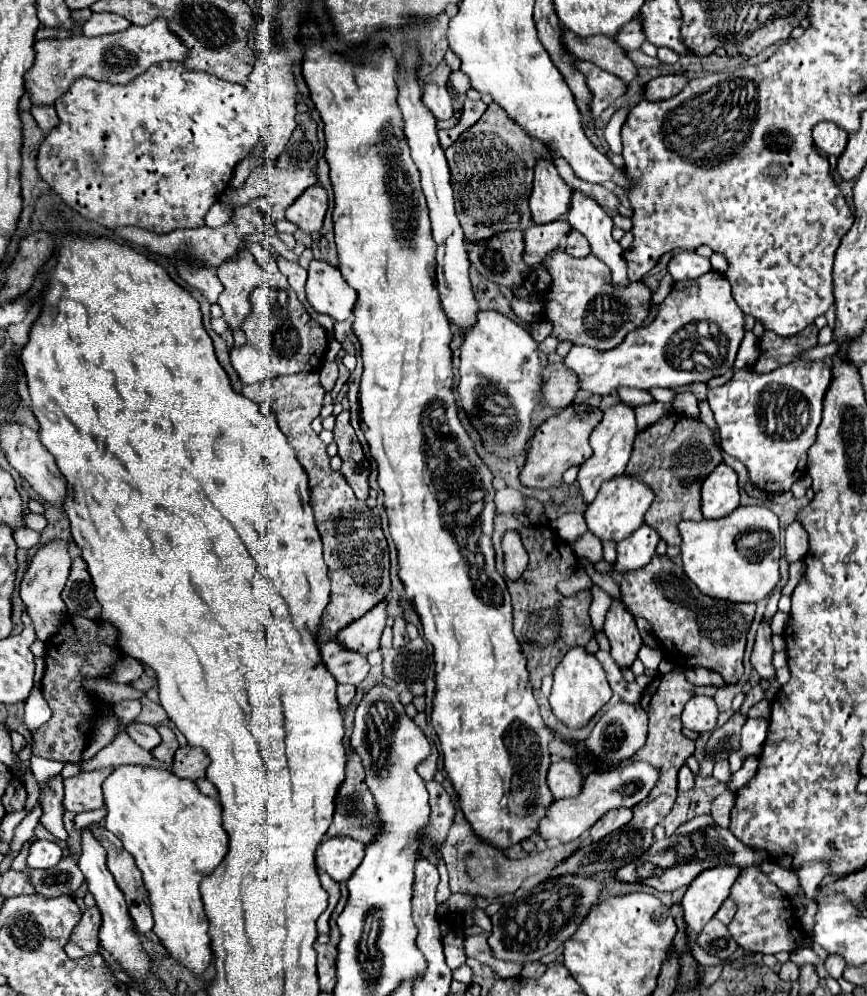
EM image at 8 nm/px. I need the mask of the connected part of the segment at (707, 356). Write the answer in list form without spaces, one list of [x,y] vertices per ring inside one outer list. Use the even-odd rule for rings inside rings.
[[[707,272],[691,282],[675,282],[669,296],[659,306],[655,320],[649,326],[643,326],[643,328],[629,332],[627,338],[617,348],[595,350],[595,348],[587,348],[587,346],[573,346],[571,352],[565,356],[565,364],[567,364],[567,368],[571,368],[579,376],[579,384],[583,390],[593,392],[593,394],[601,394],[601,396],[609,394],[613,390],[619,390],[623,386],[643,388],[643,390],[653,388],[653,386],[681,388],[681,386],[693,384],[693,382],[709,382],[717,374],[715,368],[721,374],[731,370],[739,342],[743,340],[743,334],[745,334],[743,312],[731,296],[729,280],[723,274],[719,276],[717,272]],[[703,322],[707,324],[707,330],[703,332],[705,336],[699,332],[699,324],[703,324]],[[717,348],[719,348],[721,356],[717,354],[717,358],[715,358],[711,352]]]

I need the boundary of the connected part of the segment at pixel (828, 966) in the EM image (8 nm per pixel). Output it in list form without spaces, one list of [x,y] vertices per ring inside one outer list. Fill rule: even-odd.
[[[827,956],[825,960],[825,970],[829,976],[833,976],[835,980],[843,976],[843,970],[845,970],[845,964],[843,960],[839,960],[839,956]]]

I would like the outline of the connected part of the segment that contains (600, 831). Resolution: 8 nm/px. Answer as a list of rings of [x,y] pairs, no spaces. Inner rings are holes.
[[[615,808],[609,810],[605,816],[601,816],[593,826],[591,826],[591,838],[599,840],[603,836],[607,836],[609,832],[625,826],[629,820],[633,818],[633,812],[629,808]]]

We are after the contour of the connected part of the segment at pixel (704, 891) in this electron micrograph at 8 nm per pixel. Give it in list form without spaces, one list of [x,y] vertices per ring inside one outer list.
[[[711,868],[703,876],[695,878],[683,896],[683,920],[693,934],[699,934],[703,926],[715,916],[723,900],[729,896],[729,888],[739,876],[735,868]]]

